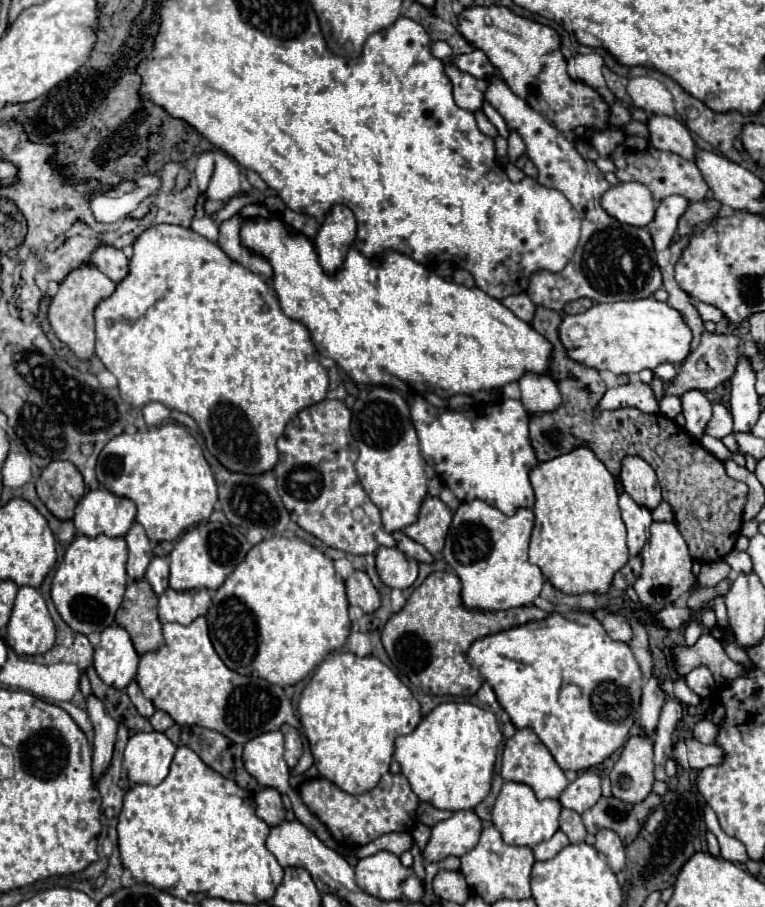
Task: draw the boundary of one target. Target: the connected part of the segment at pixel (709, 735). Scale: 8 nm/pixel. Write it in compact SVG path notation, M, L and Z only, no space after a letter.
M702 719L696 727L694 727L694 737L702 743L714 743L716 737L718 737L718 725L708 721L708 719Z

